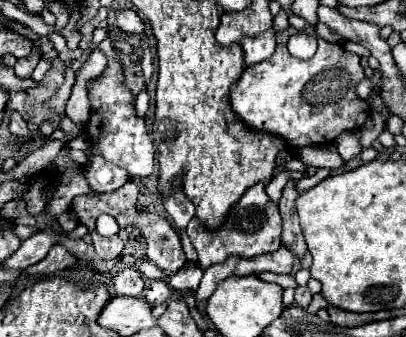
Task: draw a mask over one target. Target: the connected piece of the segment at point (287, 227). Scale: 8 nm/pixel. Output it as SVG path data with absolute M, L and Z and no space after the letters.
M288 181L278 205L280 205L280 215L282 215L282 245L286 249L290 249L294 257L304 259L308 249L306 249L304 235L300 231L300 221L298 221L298 213L296 213L296 205L294 205L298 195L300 193L294 189L292 181Z

